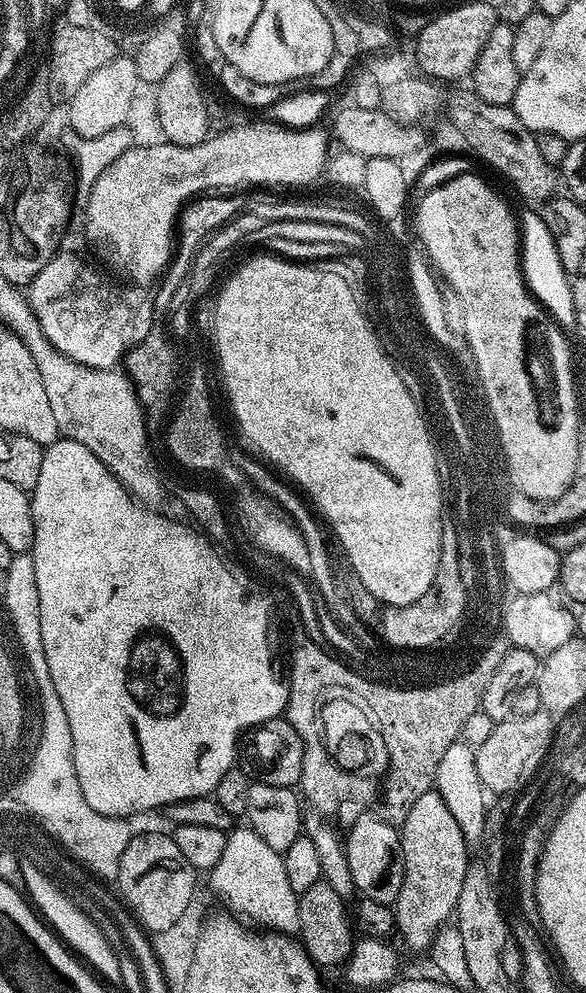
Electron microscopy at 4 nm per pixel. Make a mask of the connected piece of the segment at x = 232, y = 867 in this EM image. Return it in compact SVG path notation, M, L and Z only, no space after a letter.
M233 827L227 833L226 850L222 850L218 866L214 866L210 873L213 894L225 904L221 905L231 915L243 918L249 925L281 934L299 933L300 898L286 879L283 855L266 846L266 842L262 842L262 838L258 838L258 834L251 827L243 827Z

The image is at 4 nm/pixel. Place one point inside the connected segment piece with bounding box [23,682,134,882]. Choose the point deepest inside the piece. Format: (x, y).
(52, 791)

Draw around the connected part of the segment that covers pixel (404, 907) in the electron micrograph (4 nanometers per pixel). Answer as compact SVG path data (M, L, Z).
M435 790L424 792L418 798L418 802L414 802L414 806L410 806L410 810L404 816L398 831L400 838L398 856L402 861L403 876L400 893L394 903L396 932L414 951L420 952L423 948L425 951L431 949L437 933L453 919L458 894L462 894L462 882L466 879L466 872L470 869L466 848L468 844L458 822L454 822L454 814L450 814L450 808L446 806L440 793Z

